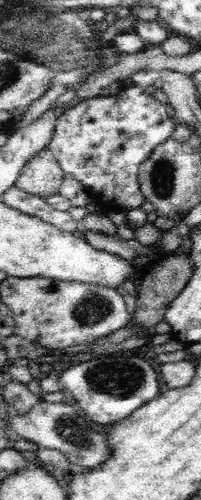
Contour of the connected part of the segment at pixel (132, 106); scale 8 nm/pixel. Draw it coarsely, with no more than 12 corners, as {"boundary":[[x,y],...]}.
{"boundary":[[126,83],[58,117],[48,148],[93,198],[145,202],[139,167],[177,126]]}

